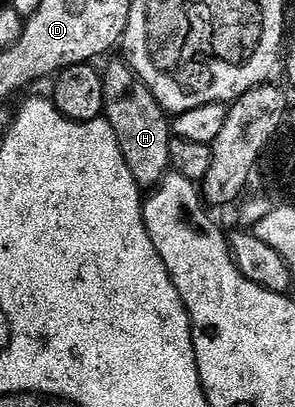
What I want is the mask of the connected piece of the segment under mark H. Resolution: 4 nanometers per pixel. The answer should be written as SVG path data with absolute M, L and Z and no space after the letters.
M117 57L113 63L103 64L104 77L104 113L103 118L114 129L118 137L118 145L122 149L122 157L126 157L126 165L130 165L130 173L134 173L134 181L142 189L155 189L169 174L170 141L174 132L169 112L164 110L150 93L150 89L134 73L134 69L123 58Z

